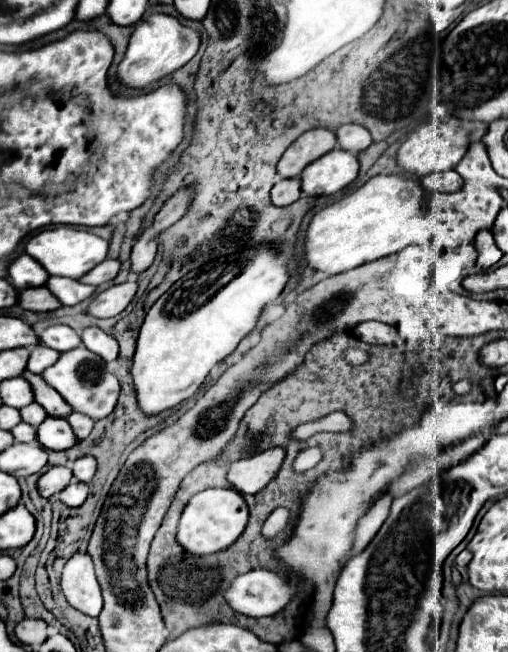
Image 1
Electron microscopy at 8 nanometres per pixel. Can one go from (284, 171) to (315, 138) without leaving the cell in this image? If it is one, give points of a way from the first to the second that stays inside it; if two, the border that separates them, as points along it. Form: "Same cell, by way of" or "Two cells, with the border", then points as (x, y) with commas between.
Same cell, by way of (303, 159)

